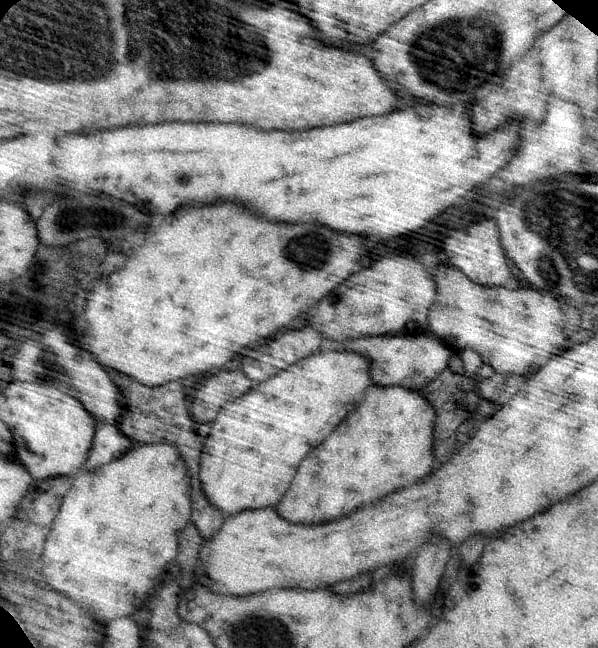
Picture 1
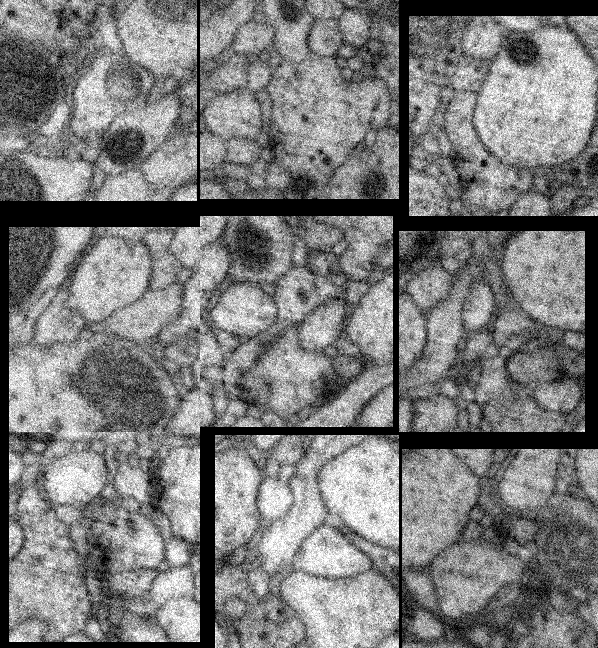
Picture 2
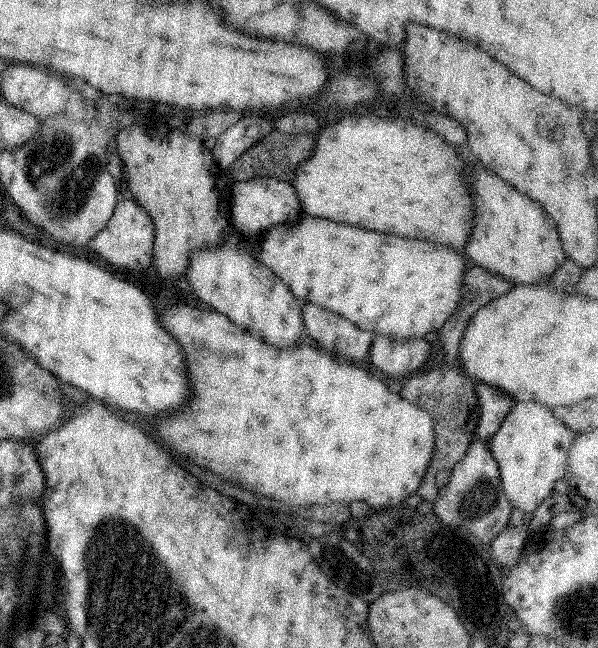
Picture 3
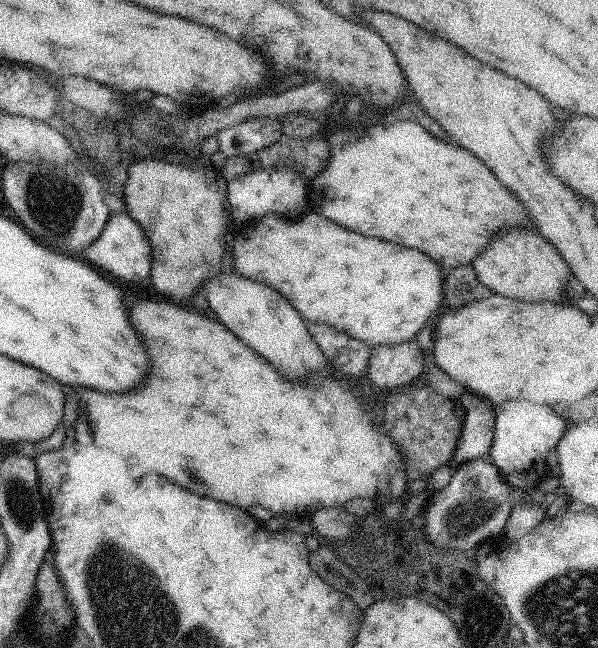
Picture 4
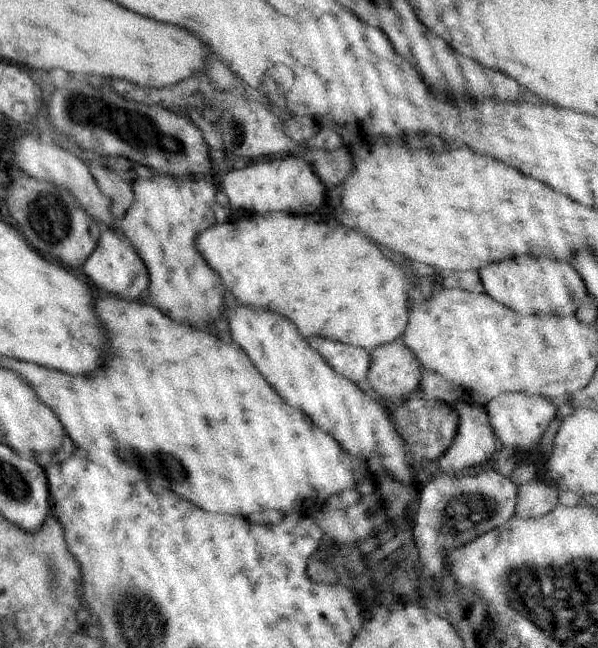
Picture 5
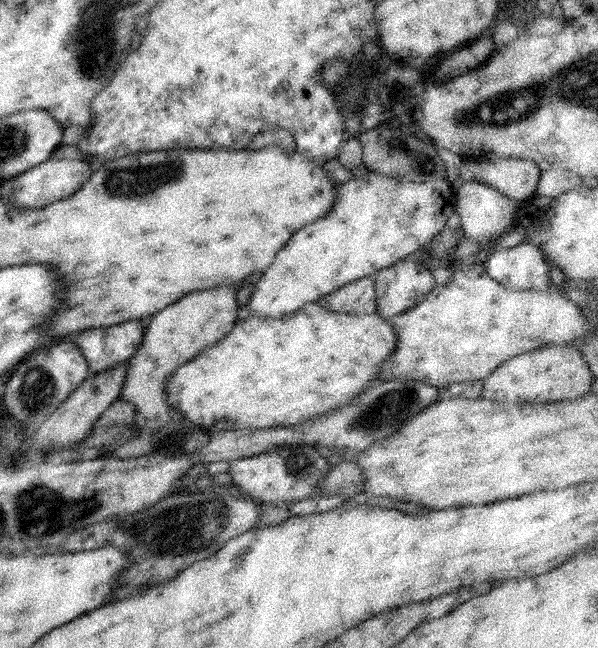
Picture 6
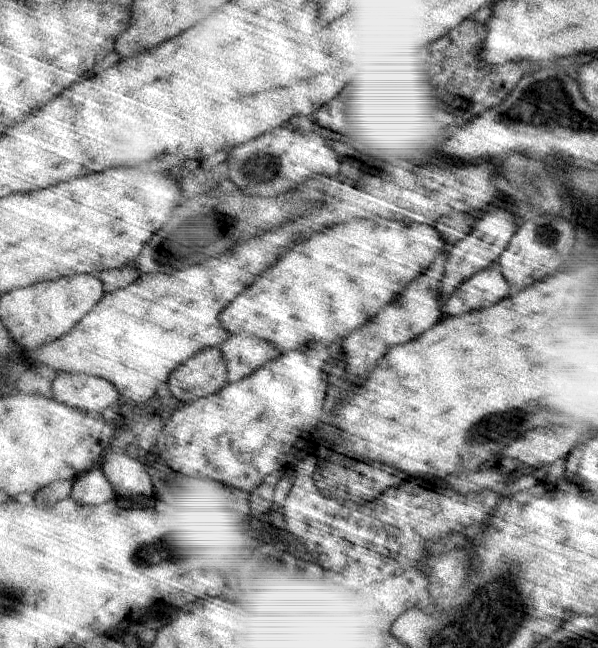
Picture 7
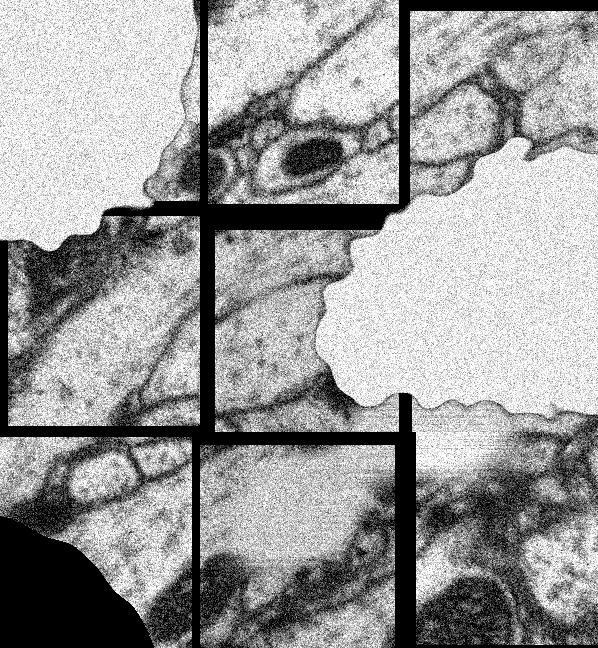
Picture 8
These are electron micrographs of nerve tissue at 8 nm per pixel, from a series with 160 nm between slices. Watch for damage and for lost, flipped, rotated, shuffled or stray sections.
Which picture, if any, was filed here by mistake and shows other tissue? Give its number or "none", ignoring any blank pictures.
2

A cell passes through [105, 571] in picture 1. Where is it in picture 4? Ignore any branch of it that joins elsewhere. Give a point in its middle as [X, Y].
[505, 350]

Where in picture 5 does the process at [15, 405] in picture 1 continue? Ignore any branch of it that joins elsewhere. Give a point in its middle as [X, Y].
[517, 420]

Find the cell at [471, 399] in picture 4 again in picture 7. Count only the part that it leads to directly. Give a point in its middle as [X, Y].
[127, 475]

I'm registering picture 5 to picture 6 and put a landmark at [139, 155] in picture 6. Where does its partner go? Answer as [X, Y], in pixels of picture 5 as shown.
[122, 474]

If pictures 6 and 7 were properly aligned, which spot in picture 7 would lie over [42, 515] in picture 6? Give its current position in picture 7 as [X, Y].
[531, 106]

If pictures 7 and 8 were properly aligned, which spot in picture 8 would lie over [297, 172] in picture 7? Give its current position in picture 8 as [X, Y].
[184, 228]

